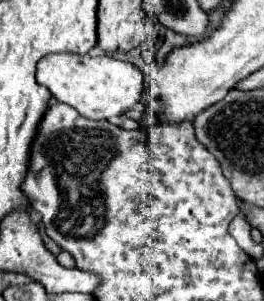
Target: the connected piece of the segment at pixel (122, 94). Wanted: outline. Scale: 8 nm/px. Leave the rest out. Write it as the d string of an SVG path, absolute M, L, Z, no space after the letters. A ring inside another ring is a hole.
M49 54L37 62L37 82L43 84L53 98L73 106L81 116L91 120L109 120L121 124L121 114L133 108L143 92L145 78L141 70L129 62L109 56L77 56L77 54Z

